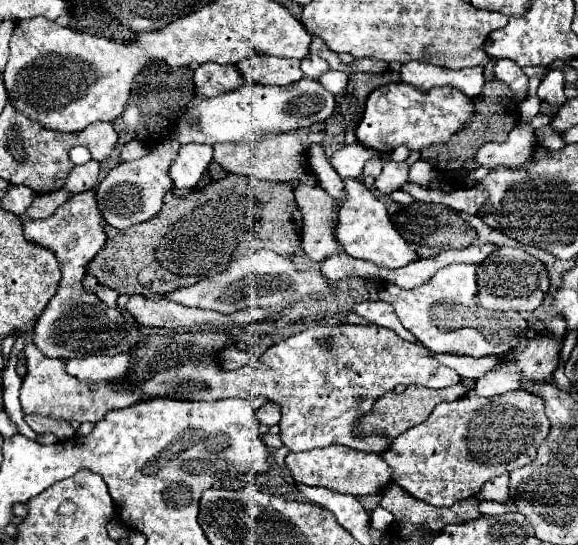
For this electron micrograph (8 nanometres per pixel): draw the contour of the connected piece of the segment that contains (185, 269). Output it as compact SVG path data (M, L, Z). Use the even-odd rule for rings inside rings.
M228 173L224 179L212 181L204 189L190 193L188 197L178 197L172 191L164 197L162 211L152 217L150 221L132 225L130 229L118 231L110 225L104 227L106 231L106 245L88 265L88 273L98 279L98 283L116 289L124 295L164 295L168 291L194 285L204 281L216 273L222 273L236 257L244 253L254 253L260 249L270 249L282 257L294 257L296 247L300 245L300 229L302 217L298 215L296 199L294 199L294 183L274 183L274 181L260 181L244 175Z

